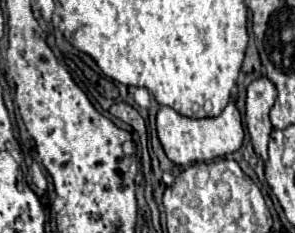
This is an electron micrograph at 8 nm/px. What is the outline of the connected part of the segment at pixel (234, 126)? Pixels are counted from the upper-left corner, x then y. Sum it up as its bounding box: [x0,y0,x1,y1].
[157,103,243,165]

